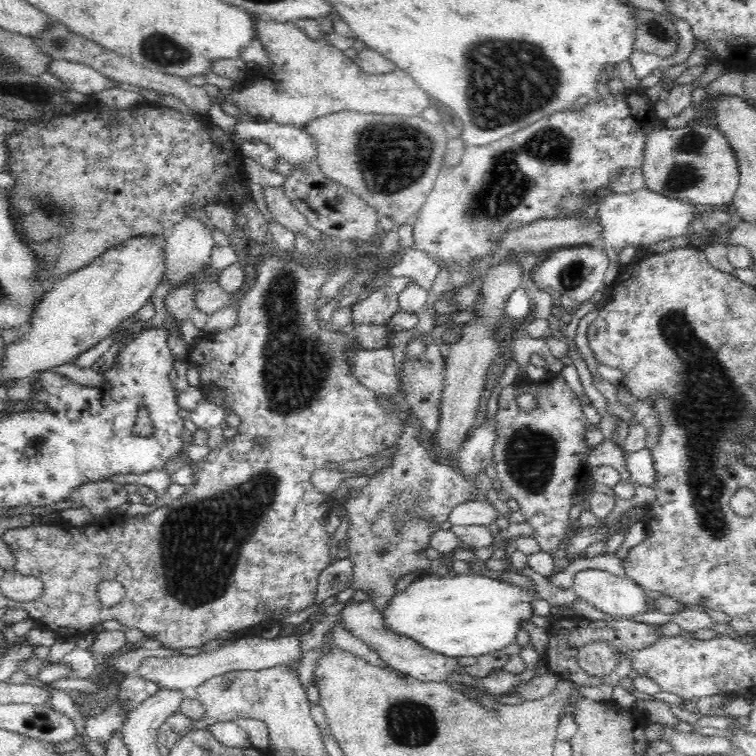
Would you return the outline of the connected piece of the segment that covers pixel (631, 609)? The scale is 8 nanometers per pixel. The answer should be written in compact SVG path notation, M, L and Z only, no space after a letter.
M582 569L574 577L573 589L579 599L612 617L632 618L636 614L644 614L652 610L652 601L647 597L646 592L643 592L643 587L628 576L621 577L605 569Z

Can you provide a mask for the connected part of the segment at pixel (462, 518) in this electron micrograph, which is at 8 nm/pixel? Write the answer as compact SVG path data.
M466 501L452 508L448 521L456 526L481 524L490 526L496 522L498 510L488 501Z

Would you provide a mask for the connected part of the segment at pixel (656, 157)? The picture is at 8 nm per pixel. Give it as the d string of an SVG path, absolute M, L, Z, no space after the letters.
M710 126L662 127L650 130L646 138L646 152L642 175L648 191L677 198L688 204L730 206L740 186L740 167L728 139Z

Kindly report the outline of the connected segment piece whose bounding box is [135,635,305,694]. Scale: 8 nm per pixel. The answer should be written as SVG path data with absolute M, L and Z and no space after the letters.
M258 636L236 637L232 645L196 654L196 656L168 656L168 658L146 658L135 675L152 680L160 689L178 689L192 693L195 688L203 685L209 678L226 674L230 671L257 671L274 668L278 664L288 665L303 658L305 649L298 636L279 636L266 639Z

